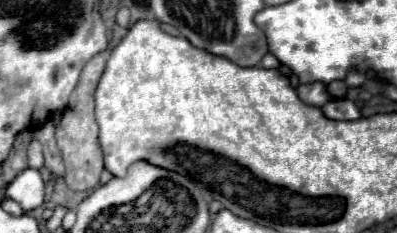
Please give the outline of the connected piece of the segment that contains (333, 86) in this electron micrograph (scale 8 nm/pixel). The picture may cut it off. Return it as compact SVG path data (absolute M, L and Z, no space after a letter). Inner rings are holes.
M331 81L327 85L327 91L329 91L331 99L343 99L347 95L347 85L343 81Z

